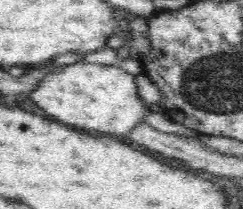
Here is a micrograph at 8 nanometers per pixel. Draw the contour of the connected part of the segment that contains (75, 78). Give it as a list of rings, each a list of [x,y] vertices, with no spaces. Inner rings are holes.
[[[81,61],[64,66],[45,78],[30,97],[41,107],[43,115],[53,115],[61,123],[99,135],[131,137],[135,129],[145,124],[145,117],[150,112],[150,106],[139,96],[136,75],[118,65],[100,66]]]

